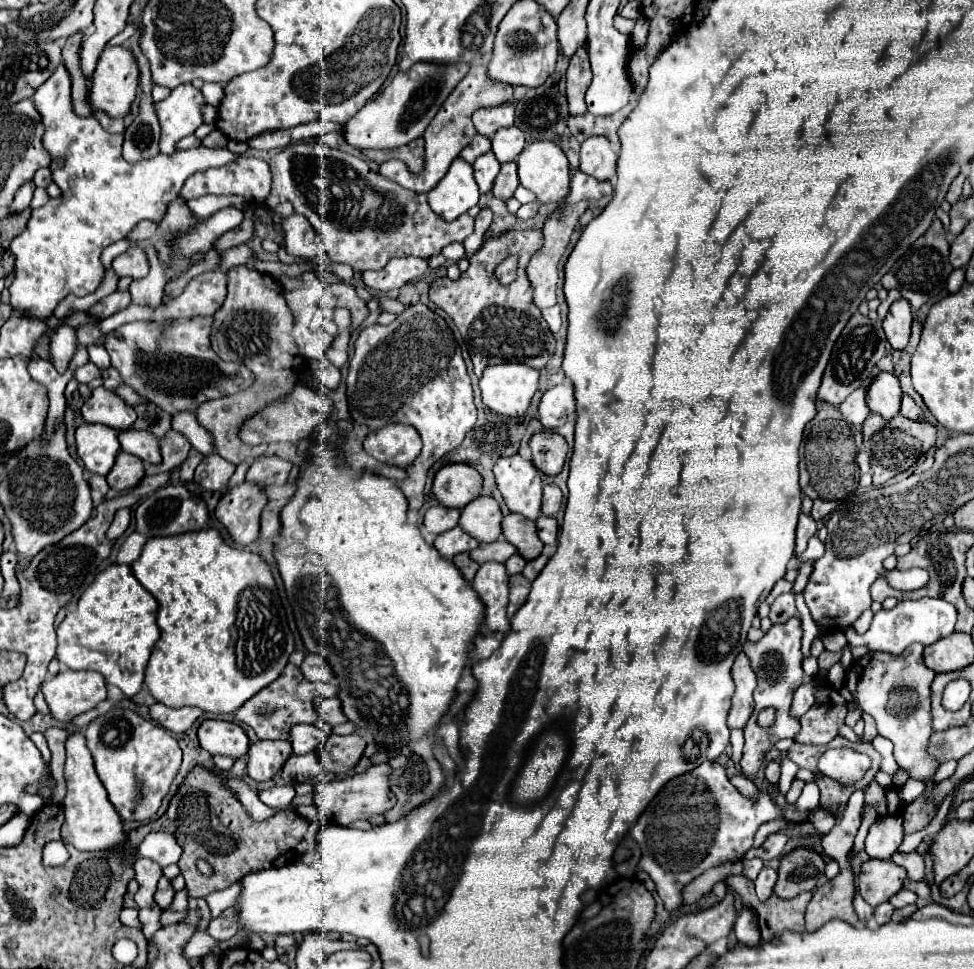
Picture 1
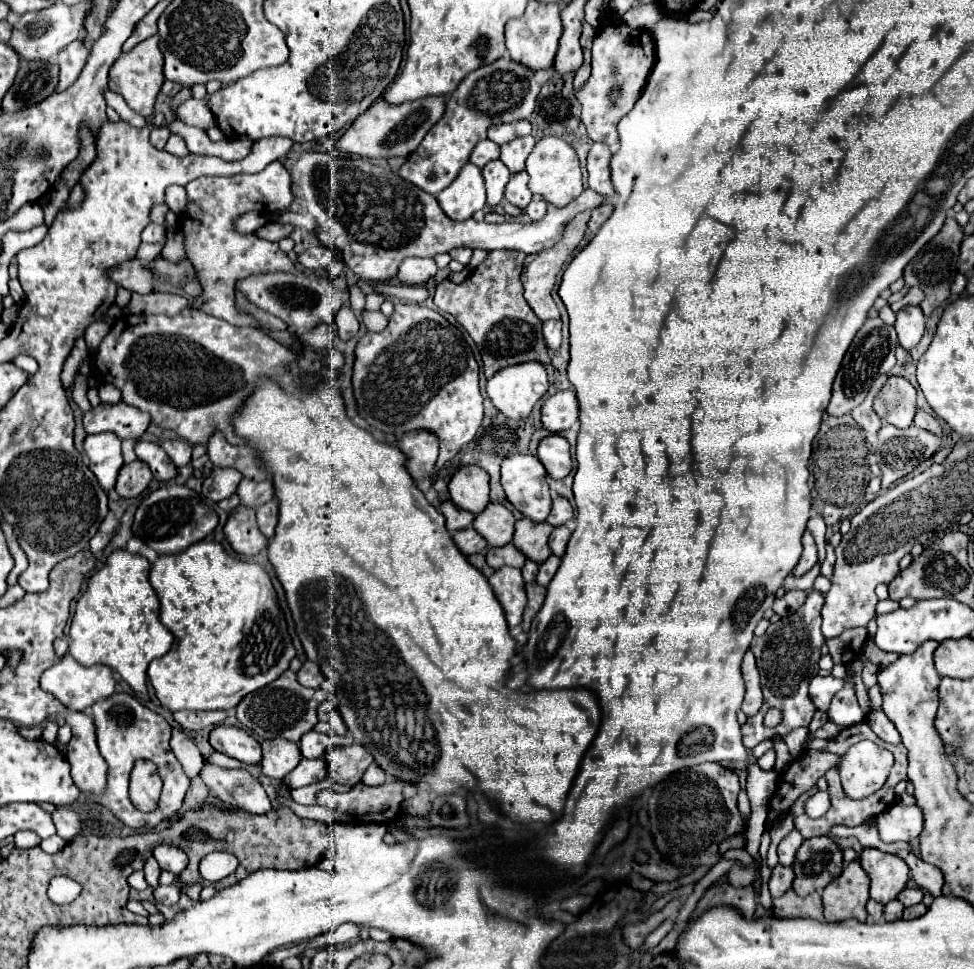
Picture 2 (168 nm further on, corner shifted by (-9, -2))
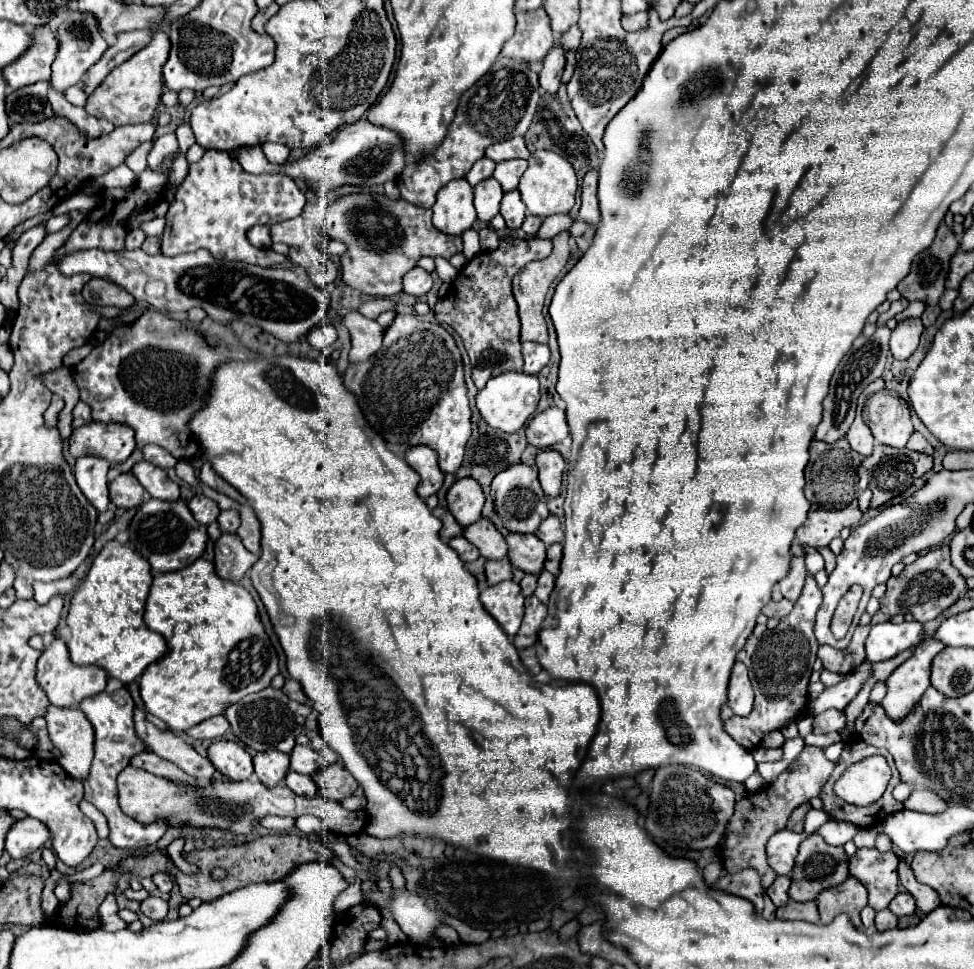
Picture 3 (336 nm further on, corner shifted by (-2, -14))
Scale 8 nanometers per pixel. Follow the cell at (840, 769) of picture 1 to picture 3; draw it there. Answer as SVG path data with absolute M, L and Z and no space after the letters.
M805 746L803 752L789 764L789 768L779 774L779 778L765 790L759 790L757 794L747 794L741 802L735 804L735 814L731 816L727 824L727 846L725 846L725 870L727 872L739 872L743 868L755 868L759 872L761 884L767 890L769 884L775 880L775 872L767 864L767 840L771 834L785 828L789 814L803 802L809 802L815 798L821 790L821 786L827 782L827 778L833 772L833 762L823 758L823 750Z

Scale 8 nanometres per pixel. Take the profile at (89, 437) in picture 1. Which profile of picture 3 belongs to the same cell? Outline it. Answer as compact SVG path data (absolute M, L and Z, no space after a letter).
M83 456L75 462L75 478L87 500L99 510L107 510L109 496L107 496L107 484L109 484L109 468L111 464L99 456Z

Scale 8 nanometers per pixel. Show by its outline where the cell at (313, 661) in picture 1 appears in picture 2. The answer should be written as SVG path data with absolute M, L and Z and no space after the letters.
M304 662L302 668L298 670L298 682L306 688L320 688L320 684L324 682L324 676L314 662Z

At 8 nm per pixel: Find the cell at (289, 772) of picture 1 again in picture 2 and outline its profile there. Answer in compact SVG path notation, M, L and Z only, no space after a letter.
M302 758L300 764L284 778L284 784L288 788L302 788L302 786L310 786L314 782L320 782L324 778L326 778L324 758L316 758L316 760Z

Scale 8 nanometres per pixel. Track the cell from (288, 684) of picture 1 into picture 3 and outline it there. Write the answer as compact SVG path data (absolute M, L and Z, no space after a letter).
M269 686L265 690L261 690L259 694L251 694L245 696L243 700L231 704L225 710L225 718L231 724L233 734L249 748L253 750L279 750L285 754L291 754L297 736L303 732L305 720L311 714L311 706L307 704L299 704L295 700L291 700L287 694L283 694L281 690Z

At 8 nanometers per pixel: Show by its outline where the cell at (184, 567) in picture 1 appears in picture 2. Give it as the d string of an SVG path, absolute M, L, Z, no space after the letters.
M202 540L178 554L158 556L152 564L150 584L160 598L160 622L174 634L174 644L168 654L150 662L148 678L170 712L234 708L242 696L274 682L296 654L270 576L254 562L232 558L214 540Z

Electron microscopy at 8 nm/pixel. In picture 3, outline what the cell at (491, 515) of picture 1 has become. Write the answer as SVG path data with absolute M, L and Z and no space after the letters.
M481 518L475 524L467 526L463 530L463 536L475 544L475 548L481 552L483 558L487 560L499 560L503 556L507 556L507 542L501 536L501 532L493 526L491 520Z

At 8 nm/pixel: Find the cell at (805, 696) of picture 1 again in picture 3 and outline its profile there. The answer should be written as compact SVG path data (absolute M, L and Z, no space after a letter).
M867 662L861 664L857 670L849 672L839 684L825 688L817 698L809 700L809 714L817 716L829 708L843 710L857 696L857 692L861 690L861 686L869 678L869 674L871 674L871 664L867 664Z

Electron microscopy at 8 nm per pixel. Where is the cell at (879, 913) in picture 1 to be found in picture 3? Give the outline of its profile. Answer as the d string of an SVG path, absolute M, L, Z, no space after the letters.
M881 910L881 912L877 912L875 926L879 932L889 930L889 928L897 928L897 916L891 910Z

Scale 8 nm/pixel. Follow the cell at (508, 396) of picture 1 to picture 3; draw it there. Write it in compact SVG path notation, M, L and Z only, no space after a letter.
M525 372L499 374L493 380L489 380L487 386L477 394L477 408L483 420L491 428L497 428L503 432L517 432L527 422L527 418L535 412L537 402L539 402L539 378L529 376Z

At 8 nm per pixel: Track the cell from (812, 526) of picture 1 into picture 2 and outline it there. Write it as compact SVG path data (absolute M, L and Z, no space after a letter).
M804 532L802 536L802 546L804 546L804 552L800 556L800 562L796 564L796 568L792 570L794 576L802 576L806 570L810 570L816 562L818 562L818 556L816 556L816 544L814 544L814 538L810 532Z

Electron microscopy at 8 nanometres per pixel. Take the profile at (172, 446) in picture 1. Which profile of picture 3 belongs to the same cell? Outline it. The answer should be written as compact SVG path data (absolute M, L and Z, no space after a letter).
M145 446L143 456L147 462L151 462L159 468L175 468L175 464L177 464L177 460L167 450L163 450L161 446Z

